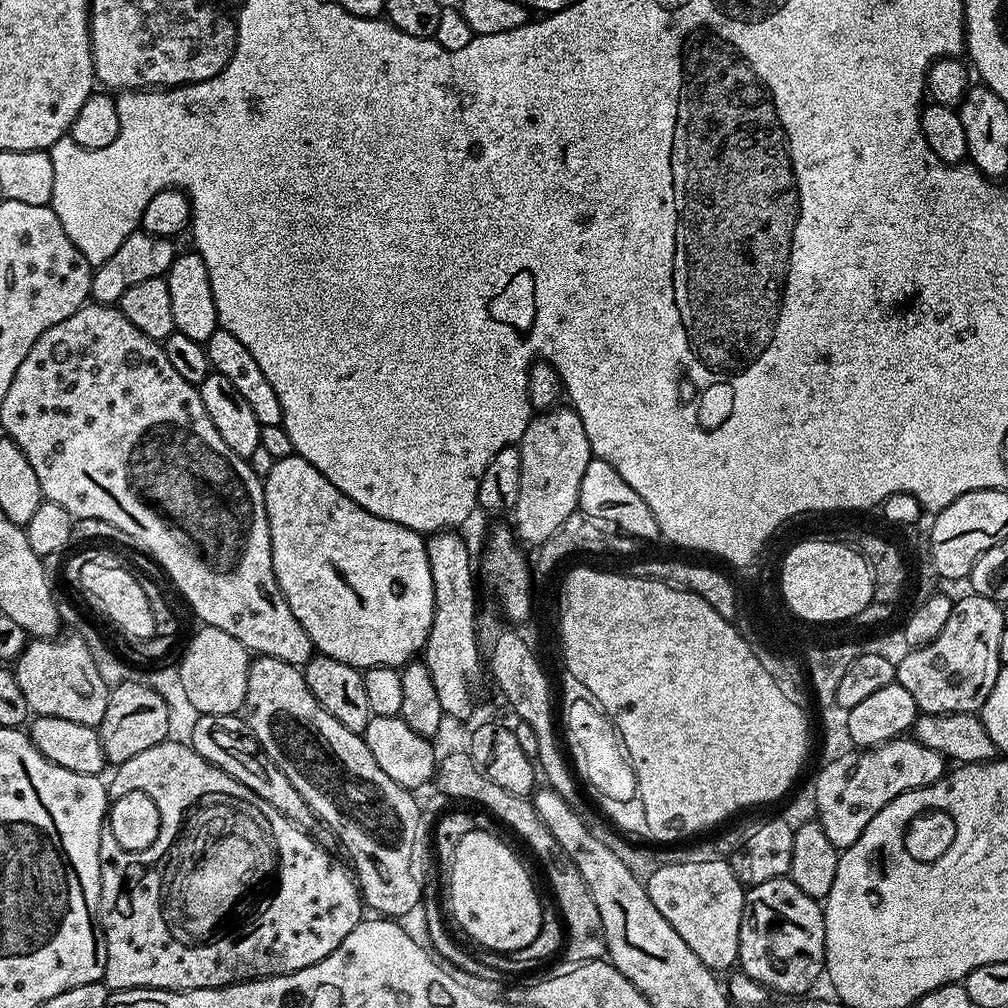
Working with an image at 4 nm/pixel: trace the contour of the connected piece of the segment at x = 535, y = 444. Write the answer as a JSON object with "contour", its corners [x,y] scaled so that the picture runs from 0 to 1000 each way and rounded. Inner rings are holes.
{"contour":[[[566,403],[532,409],[525,416],[514,443],[518,454],[518,478],[514,481],[514,498],[510,505],[511,527],[529,542],[535,542],[548,533],[550,526],[554,526],[565,510],[573,507],[577,470],[581,470],[581,462],[589,454],[587,443],[581,435],[577,415]]]}

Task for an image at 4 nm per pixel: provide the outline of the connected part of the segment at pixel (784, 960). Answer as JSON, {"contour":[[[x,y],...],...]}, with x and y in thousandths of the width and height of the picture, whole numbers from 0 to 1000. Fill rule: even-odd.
{"contour":[[[773,869],[764,875],[745,878],[739,884],[732,960],[744,970],[748,970],[748,974],[767,985],[775,984],[778,988],[784,988],[783,990],[794,990],[805,985],[802,983],[809,978],[810,971],[818,967],[818,935],[816,900],[808,891],[796,887],[796,883],[792,883],[792,879],[784,871]]]}

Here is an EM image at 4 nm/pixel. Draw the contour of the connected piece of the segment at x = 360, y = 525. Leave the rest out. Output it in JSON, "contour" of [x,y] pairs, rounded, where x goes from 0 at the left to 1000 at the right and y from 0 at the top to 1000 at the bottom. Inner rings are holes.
{"contour":[[[293,450],[276,456],[268,466],[268,470],[261,473],[262,501],[264,502],[264,514],[268,522],[268,542],[270,543],[270,561],[276,581],[300,625],[304,625],[306,632],[310,634],[311,644],[316,650],[326,651],[340,659],[346,659],[348,663],[362,664],[383,661],[396,664],[405,658],[414,649],[420,648],[421,639],[425,636],[427,619],[431,613],[431,573],[427,573],[427,554],[423,554],[423,536],[420,531],[395,518],[387,518],[383,514],[375,514],[367,510],[355,498],[351,498],[335,482],[331,482],[320,472],[314,464],[308,462],[299,452]]]}

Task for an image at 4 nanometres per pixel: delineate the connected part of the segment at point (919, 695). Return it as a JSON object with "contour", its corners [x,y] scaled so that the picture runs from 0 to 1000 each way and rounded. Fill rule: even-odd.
{"contour":[[[967,589],[959,590],[945,598],[942,614],[938,616],[935,629],[931,629],[931,633],[927,633],[927,637],[919,641],[904,644],[894,659],[889,661],[888,678],[903,685],[910,703],[922,710],[939,706],[971,707],[972,703],[977,701],[980,684],[990,675],[994,662],[990,653],[990,636],[994,633],[994,625],[998,622],[997,604],[982,593],[974,593]]]}

